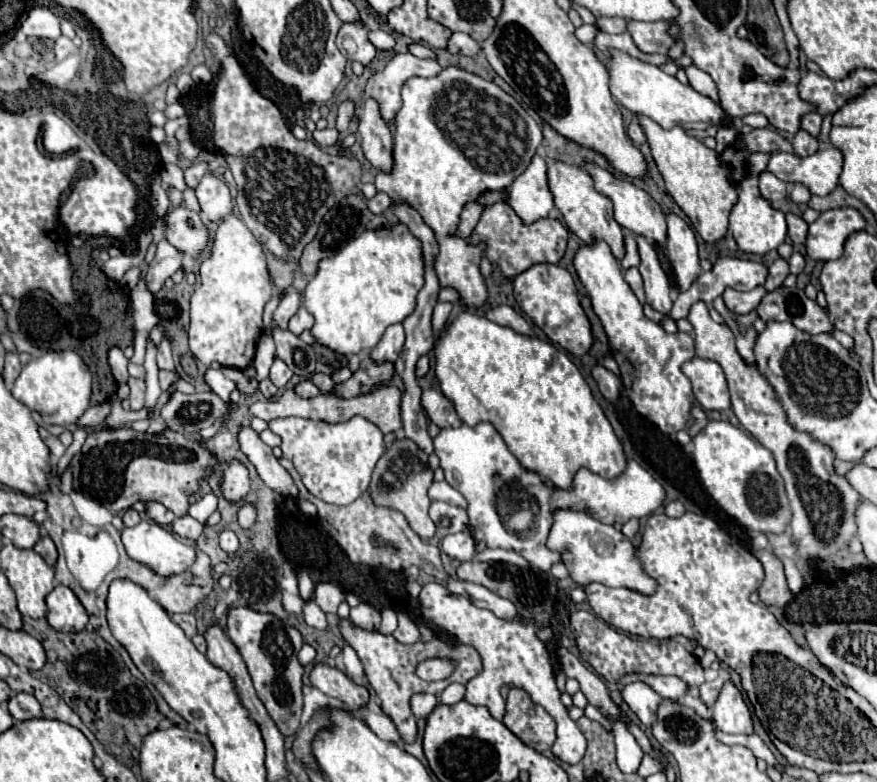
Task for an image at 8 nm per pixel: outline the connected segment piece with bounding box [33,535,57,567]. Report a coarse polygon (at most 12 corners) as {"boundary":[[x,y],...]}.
{"boundary":[[45,535],[35,549],[51,567],[57,563],[57,547]]}

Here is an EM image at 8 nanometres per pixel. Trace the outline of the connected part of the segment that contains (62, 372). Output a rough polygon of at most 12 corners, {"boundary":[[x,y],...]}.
{"boundary":[[75,351],[23,367],[13,397],[47,425],[89,407],[91,371]]}

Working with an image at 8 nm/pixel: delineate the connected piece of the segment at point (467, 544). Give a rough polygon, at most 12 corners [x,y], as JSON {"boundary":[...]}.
{"boundary":[[469,531],[447,535],[441,549],[457,561],[473,559]]}

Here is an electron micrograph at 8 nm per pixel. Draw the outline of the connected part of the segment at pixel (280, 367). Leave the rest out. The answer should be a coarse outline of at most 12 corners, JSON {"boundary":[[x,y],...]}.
{"boundary":[[281,359],[269,369],[269,379],[275,387],[283,387],[293,377]]}

